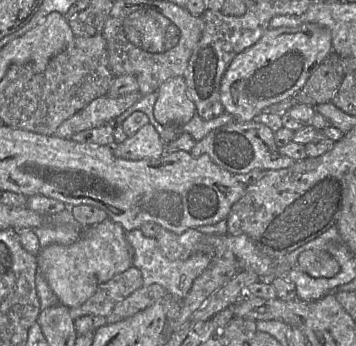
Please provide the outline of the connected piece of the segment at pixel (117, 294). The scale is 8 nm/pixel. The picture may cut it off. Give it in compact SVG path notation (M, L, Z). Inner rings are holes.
M131 266L127 270L101 283L94 294L82 305L69 308L70 317L73 320L84 315L99 315L106 317L116 303L122 301L143 285L141 271Z

